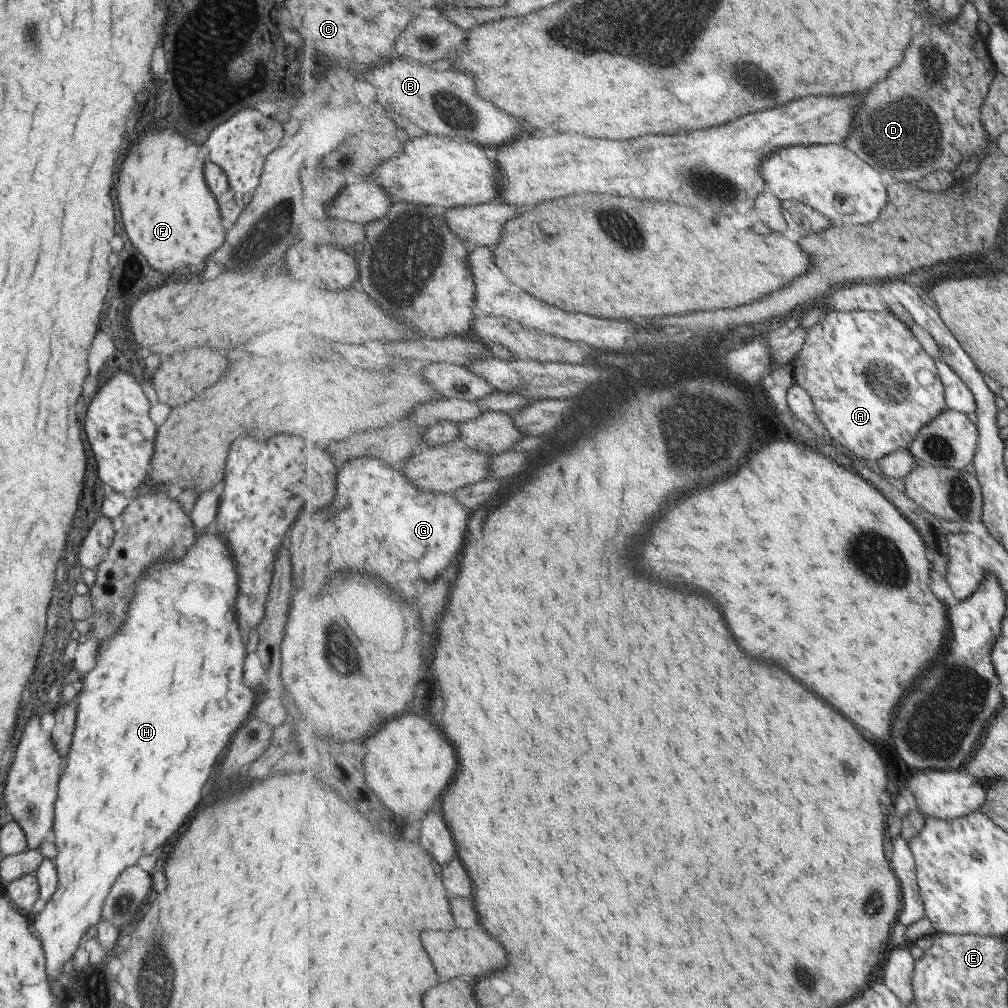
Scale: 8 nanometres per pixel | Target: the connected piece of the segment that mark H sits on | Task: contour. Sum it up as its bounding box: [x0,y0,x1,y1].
[33,522,253,985]

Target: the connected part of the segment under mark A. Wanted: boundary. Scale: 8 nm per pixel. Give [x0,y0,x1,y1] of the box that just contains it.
[791,309,947,462]

